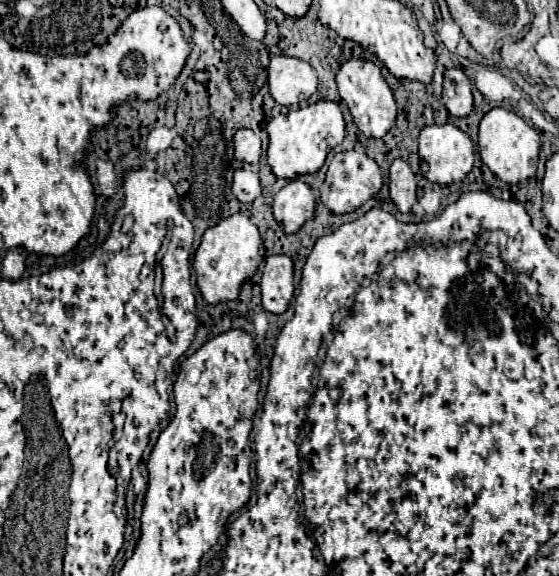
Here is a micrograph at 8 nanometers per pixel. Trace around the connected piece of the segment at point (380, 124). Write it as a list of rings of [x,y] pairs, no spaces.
[[[349,60],[337,72],[337,86],[343,102],[347,104],[355,124],[359,130],[369,138],[383,138],[395,124],[397,118],[397,104],[393,92],[389,90],[387,82],[381,76],[381,70],[371,60]]]

